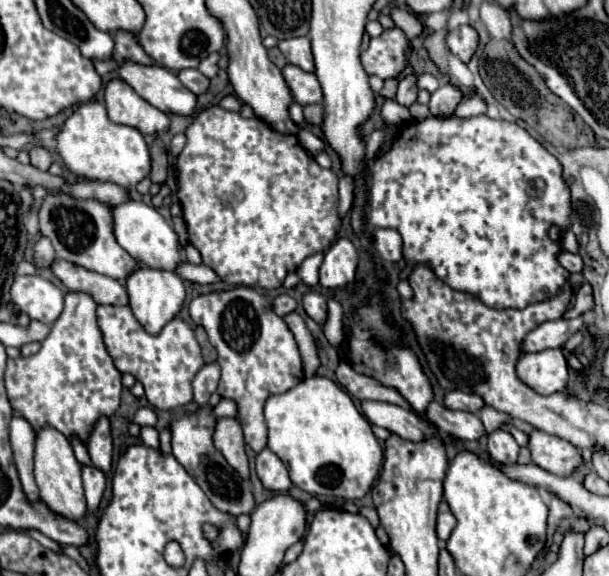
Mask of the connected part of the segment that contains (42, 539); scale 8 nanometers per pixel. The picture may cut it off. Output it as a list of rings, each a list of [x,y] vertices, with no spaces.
[[[31,529],[28,530],[28,533],[32,538],[42,544],[42,546],[44,546],[45,548],[48,548],[54,552],[58,552],[59,554],[63,554],[59,544],[42,534],[40,531]]]

